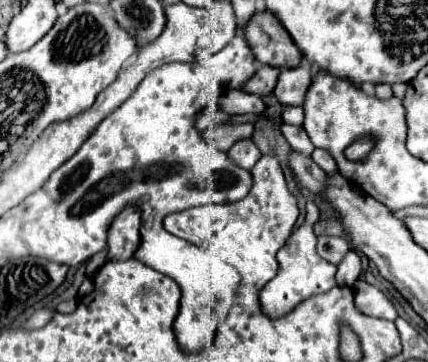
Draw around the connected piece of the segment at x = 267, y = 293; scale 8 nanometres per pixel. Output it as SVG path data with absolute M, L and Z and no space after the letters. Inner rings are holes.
M299 184L299 190L307 198L307 220L305 220L305 224L301 228L297 228L291 234L291 238L287 240L287 244L279 250L279 254L277 254L279 272L277 272L277 276L271 282L267 282L261 288L261 294L259 294L261 310L269 318L281 318L283 314L291 312L305 298L309 298L313 294L323 294L323 292L327 292L327 290L331 290L335 286L335 266L329 264L327 260L323 260L317 254L317 250L315 250L317 236L313 234L313 222L319 218L317 198L307 188L303 188L301 184Z

